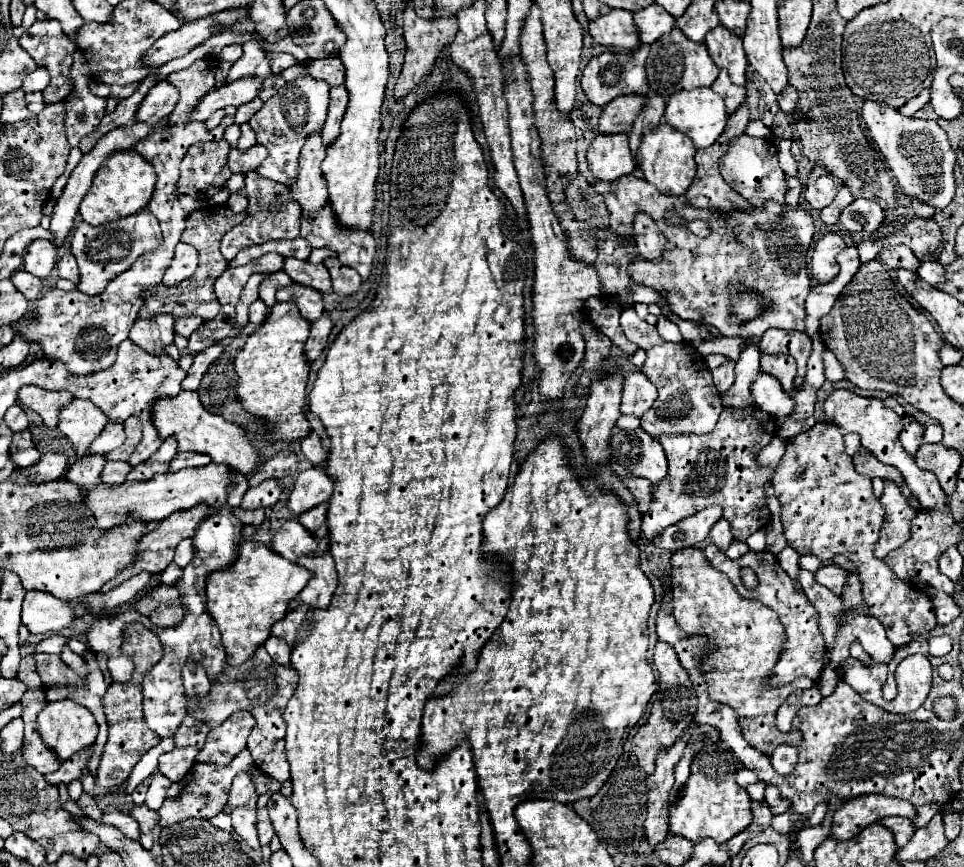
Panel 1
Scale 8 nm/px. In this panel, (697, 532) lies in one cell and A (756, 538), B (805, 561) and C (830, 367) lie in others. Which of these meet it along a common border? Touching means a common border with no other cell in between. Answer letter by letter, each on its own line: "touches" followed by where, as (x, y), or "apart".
A: apart
B: apart
C: apart

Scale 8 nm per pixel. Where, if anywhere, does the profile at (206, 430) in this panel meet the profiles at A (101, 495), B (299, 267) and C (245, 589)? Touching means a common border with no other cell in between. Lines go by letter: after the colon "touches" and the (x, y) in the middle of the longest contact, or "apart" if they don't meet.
A: touches (222, 463)
B: apart
C: apart

